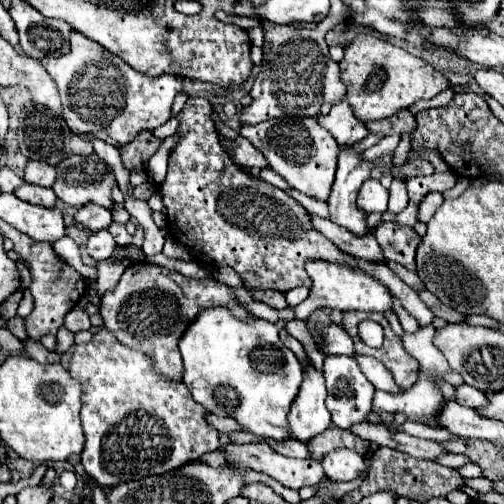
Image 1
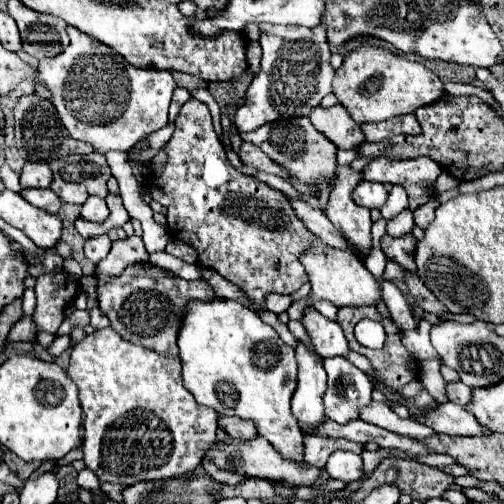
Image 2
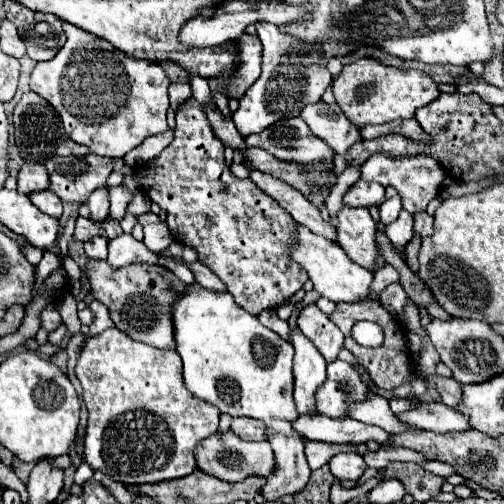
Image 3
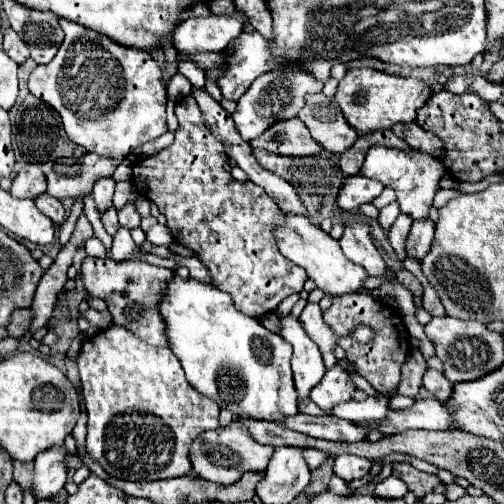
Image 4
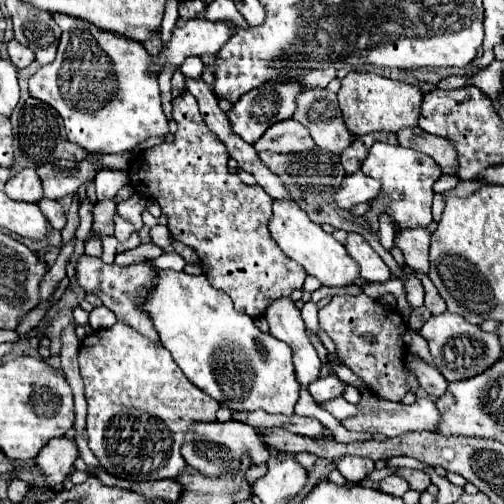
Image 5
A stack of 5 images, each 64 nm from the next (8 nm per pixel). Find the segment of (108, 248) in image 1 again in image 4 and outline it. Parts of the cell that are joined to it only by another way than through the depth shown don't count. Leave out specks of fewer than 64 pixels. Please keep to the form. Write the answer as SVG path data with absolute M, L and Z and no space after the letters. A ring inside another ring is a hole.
M96 236L90 238L90 240L86 240L84 248L86 248L88 256L94 256L94 258L104 258L106 256L106 248L104 248L104 244Z

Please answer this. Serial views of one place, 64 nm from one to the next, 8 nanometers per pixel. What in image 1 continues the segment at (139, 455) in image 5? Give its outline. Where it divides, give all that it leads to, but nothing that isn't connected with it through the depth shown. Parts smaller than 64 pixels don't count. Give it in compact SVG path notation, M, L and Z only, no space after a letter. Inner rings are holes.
M102 328L102 332L98 332L90 342L86 344L78 344L74 348L74 354L72 354L72 362L70 362L70 376L80 380L84 384L84 390L82 390L82 426L84 426L84 434L86 434L86 446L84 446L84 456L82 456L82 464L84 464L84 470L90 478L94 478L96 482L104 484L104 486L116 486L120 482L130 482L130 480L138 480L138 478L146 478L146 476L152 476L152 474L164 474L168 470L174 470L174 468L180 468L182 464L186 464L188 460L196 460L200 458L202 454L206 452L214 452L218 446L220 446L220 434L216 428L212 428L210 424L206 424L204 420L204 414L206 414L206 408L202 408L198 402L192 400L192 394L190 390L182 384L182 382L168 382L164 378L160 378L158 374L152 372L150 368L150 362L148 358L142 354L142 352L136 352L136 350L130 350L126 346L122 346L106 328Z

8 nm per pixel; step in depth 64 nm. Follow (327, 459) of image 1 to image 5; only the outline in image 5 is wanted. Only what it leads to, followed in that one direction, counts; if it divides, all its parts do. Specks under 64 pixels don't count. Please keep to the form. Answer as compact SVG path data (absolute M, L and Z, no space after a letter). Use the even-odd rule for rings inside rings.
M344 456L338 460L336 468L348 482L356 484L356 482L362 482L374 470L374 462L360 456Z

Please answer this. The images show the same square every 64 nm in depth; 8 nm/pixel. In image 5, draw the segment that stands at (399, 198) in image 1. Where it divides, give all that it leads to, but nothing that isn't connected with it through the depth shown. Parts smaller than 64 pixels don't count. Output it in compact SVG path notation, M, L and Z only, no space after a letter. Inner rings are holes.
M382 212L380 214L380 242L384 248L392 248L394 244L394 224L392 224L392 216Z

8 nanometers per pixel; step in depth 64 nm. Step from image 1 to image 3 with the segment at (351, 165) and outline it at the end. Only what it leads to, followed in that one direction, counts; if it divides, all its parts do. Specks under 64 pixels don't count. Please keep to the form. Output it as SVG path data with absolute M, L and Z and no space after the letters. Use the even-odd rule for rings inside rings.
M342 206L336 214L336 230L338 230L338 244L342 250L364 268L372 270L376 260L376 222L372 220L368 208L352 208Z

